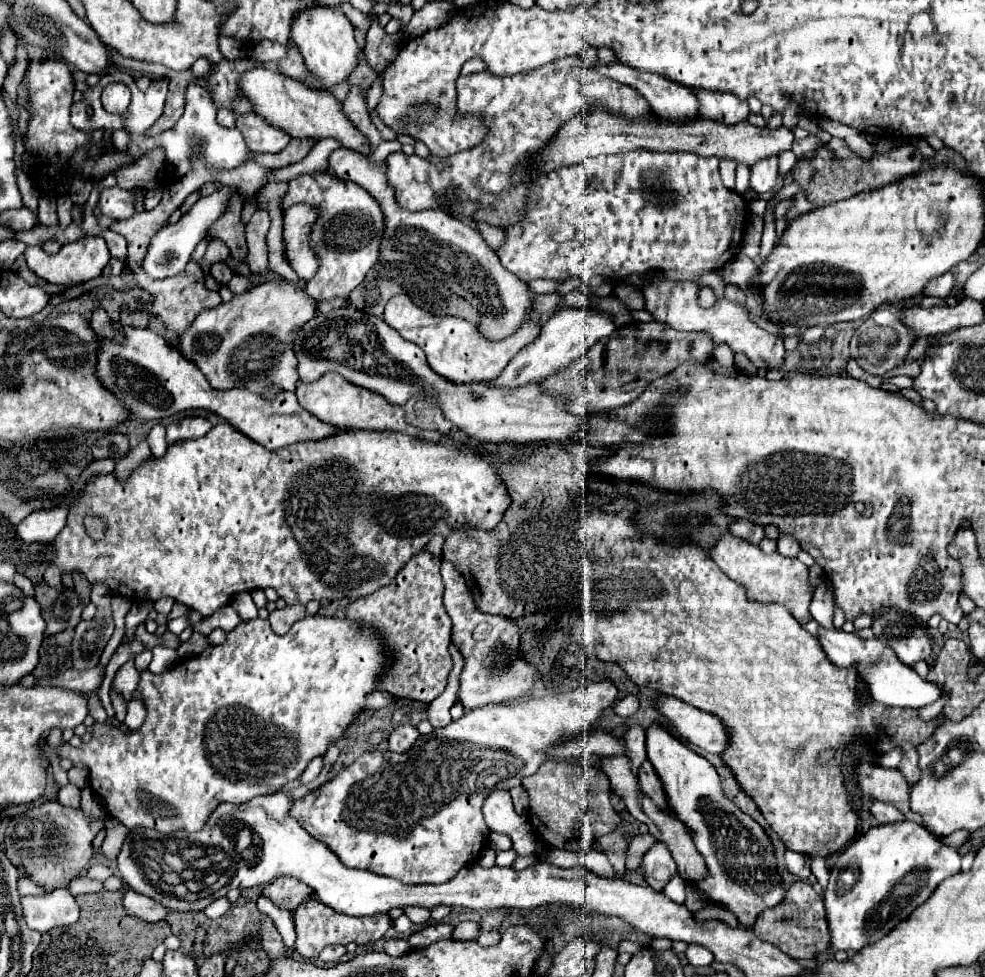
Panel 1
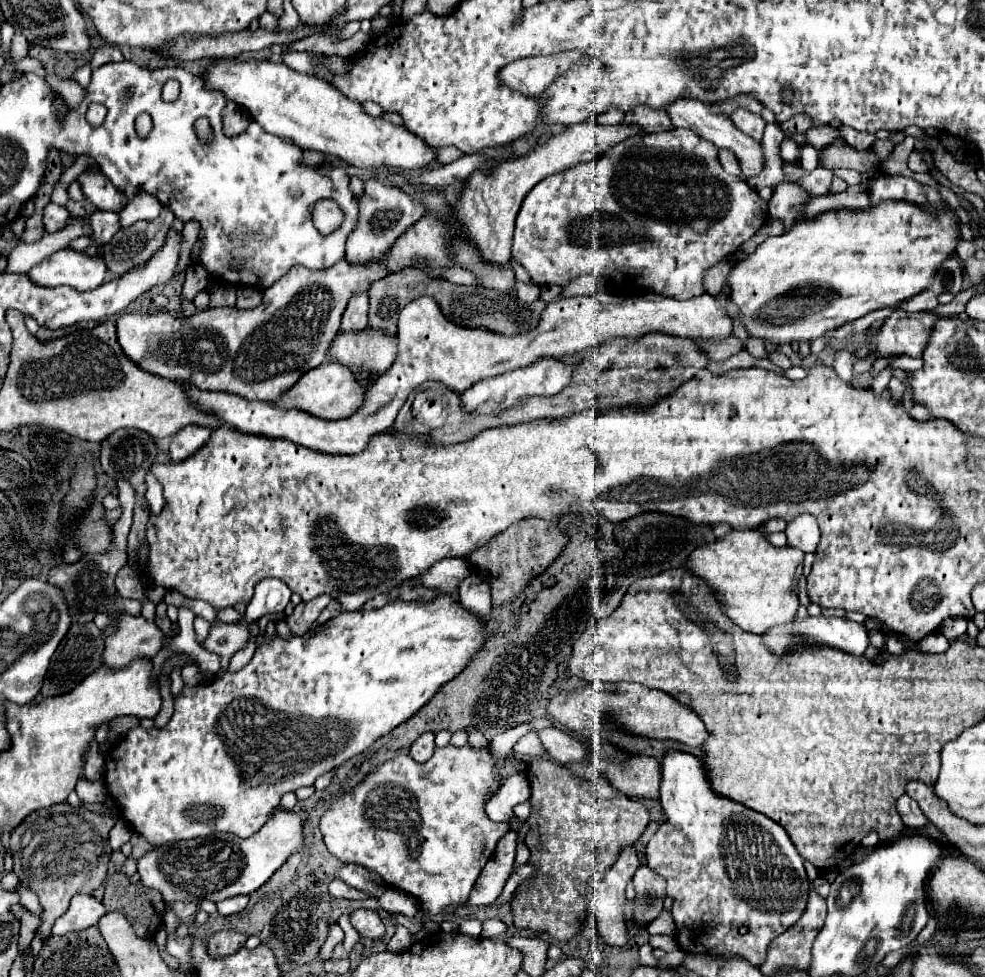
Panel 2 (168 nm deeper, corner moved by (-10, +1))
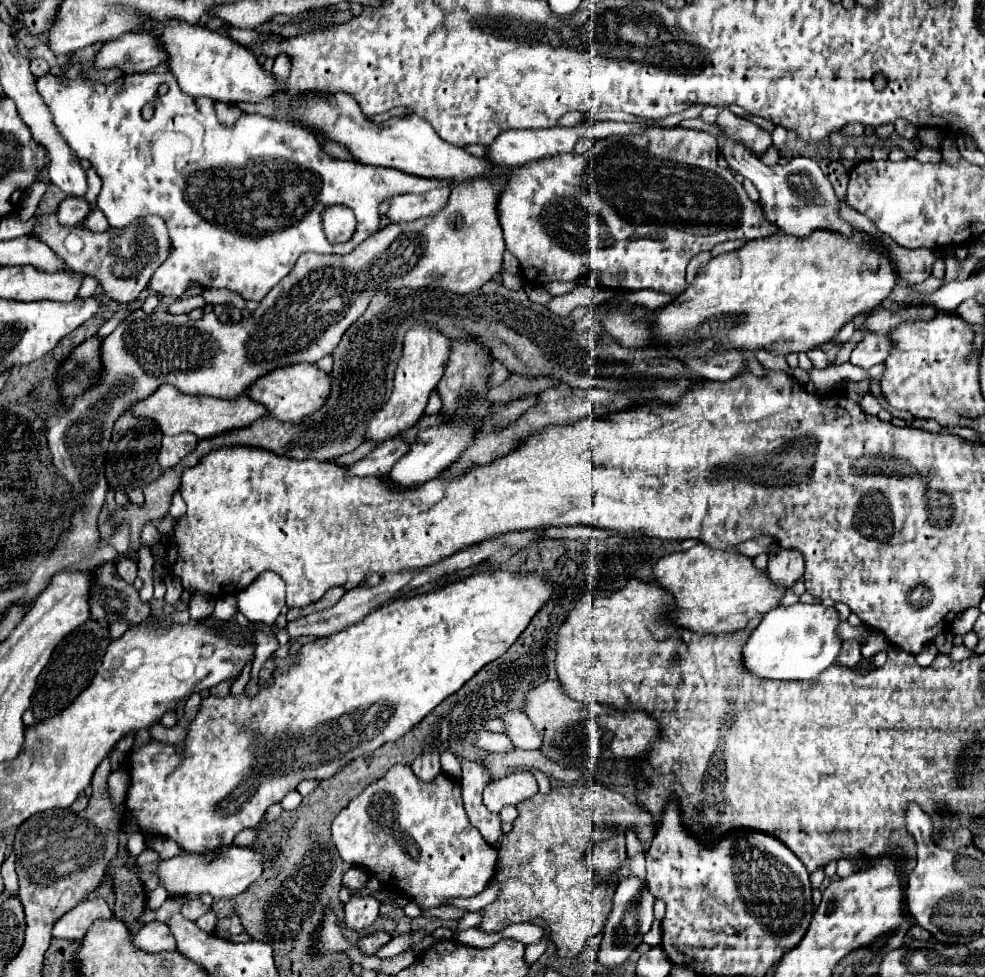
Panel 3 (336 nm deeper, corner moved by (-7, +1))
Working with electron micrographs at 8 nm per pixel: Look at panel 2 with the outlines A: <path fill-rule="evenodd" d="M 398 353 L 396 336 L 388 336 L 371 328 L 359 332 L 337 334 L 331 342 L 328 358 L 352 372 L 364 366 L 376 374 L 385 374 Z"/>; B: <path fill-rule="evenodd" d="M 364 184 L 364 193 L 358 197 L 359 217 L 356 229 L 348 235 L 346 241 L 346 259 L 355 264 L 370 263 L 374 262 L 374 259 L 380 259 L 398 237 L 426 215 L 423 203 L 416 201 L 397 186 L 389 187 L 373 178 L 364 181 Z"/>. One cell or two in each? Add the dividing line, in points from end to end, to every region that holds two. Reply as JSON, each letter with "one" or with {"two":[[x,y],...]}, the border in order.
{"A":"one","B":"one"}

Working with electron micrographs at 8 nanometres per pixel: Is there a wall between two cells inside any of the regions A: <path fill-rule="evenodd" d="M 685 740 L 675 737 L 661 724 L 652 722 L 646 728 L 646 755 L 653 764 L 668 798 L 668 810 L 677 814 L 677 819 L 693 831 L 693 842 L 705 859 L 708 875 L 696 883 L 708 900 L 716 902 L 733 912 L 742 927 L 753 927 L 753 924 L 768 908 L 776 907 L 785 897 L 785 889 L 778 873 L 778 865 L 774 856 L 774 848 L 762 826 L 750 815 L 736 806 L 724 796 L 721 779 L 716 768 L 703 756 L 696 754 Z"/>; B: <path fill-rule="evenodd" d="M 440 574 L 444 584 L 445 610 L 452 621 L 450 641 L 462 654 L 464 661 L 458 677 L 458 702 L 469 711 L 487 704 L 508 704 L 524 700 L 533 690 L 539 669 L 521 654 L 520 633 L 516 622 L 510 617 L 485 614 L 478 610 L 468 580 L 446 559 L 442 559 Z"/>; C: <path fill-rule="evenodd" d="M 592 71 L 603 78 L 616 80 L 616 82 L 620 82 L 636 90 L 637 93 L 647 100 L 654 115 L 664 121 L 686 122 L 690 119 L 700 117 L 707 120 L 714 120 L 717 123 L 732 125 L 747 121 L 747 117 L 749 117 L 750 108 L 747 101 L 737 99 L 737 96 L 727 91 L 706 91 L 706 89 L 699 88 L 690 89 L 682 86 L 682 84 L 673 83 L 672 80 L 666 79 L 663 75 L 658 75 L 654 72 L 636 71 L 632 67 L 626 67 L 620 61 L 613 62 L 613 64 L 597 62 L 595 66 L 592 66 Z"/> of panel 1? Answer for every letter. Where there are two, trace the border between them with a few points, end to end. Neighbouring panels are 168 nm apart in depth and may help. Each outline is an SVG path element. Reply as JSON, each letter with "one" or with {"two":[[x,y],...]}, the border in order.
{"A":"one","B":"one","C":{"two":[[691,89],[690,92],[699,104],[699,116]]}}

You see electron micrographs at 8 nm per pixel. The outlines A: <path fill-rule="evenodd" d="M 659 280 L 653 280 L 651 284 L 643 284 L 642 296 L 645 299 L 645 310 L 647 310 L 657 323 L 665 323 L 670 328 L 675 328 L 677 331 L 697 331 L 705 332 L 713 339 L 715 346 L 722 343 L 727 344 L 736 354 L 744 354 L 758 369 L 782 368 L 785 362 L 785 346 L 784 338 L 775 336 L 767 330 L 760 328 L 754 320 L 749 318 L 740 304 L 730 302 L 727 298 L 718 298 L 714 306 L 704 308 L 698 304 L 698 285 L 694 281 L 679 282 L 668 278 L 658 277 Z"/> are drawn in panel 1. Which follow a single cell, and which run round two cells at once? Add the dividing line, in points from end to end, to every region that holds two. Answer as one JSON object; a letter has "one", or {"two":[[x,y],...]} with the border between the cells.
{"A":"one"}

